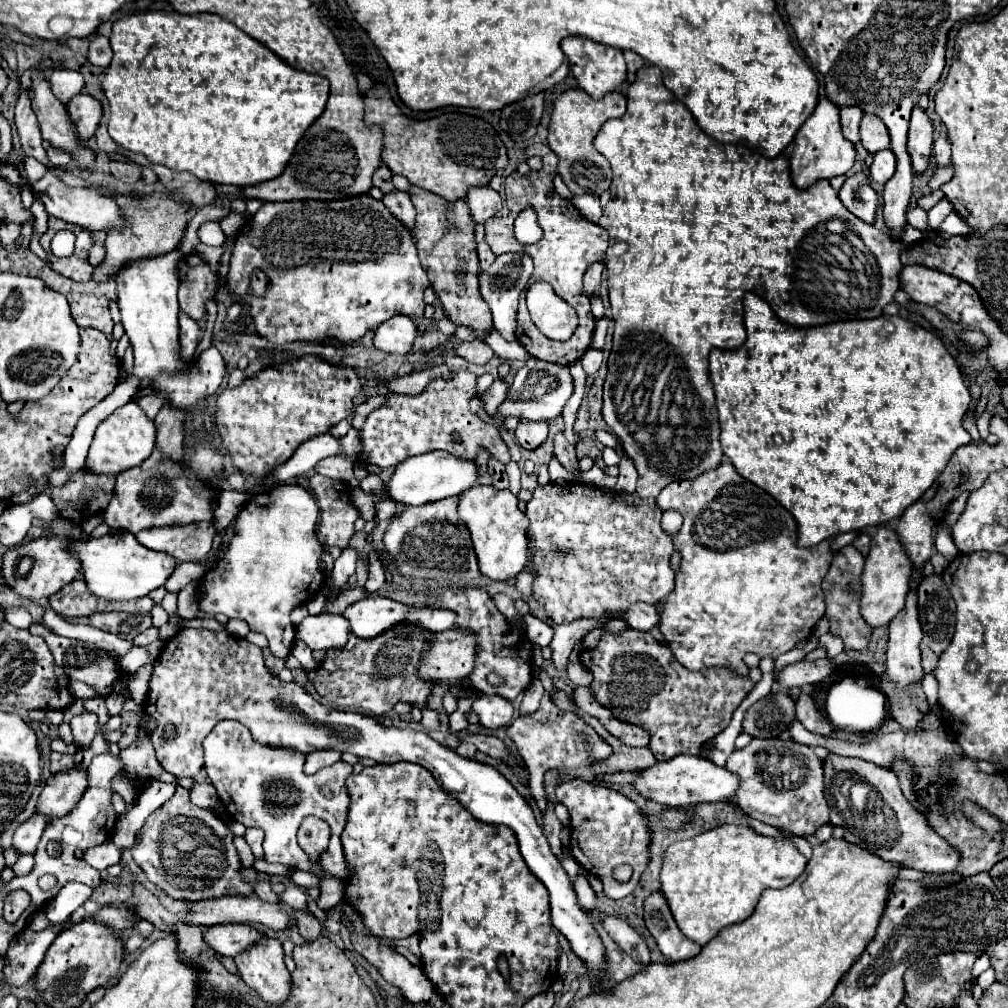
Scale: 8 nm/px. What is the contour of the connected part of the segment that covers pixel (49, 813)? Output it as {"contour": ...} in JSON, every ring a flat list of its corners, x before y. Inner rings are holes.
{"contour":[[79,767,69,769,69,773,49,777,43,793,39,795,35,815,45,817,47,821,67,815,85,793,85,785,87,785,87,771]]}

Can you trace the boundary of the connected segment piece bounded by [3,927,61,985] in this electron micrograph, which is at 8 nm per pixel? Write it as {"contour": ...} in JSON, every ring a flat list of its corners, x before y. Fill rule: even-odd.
{"contour":[[47,927,41,933,25,929,13,937,9,955,5,955,3,981,7,985,25,985,39,969,49,945,57,937,61,927]]}

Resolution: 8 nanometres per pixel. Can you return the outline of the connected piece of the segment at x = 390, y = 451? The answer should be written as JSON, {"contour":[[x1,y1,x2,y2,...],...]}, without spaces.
{"contour":[[459,371,459,373,453,373,451,381,433,379,421,395,415,395,409,399,407,395,389,395,387,405,369,413,361,429,363,463,391,467,391,465,399,465,407,457,423,455,435,449,449,451,451,455,457,455,457,457,477,459,479,447,489,449,491,457,499,459,501,463,509,463,511,457,499,431,487,421,483,421,479,415,469,411,467,395,473,395,473,397,477,395,475,381,477,377,473,373]]}

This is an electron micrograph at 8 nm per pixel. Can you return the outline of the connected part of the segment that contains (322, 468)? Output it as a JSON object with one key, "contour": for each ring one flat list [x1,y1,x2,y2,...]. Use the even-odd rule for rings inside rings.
{"contour":[[343,457,325,459,315,467,315,471,321,475,327,475,327,477,333,477,333,479,343,479,347,483,351,483,355,479,353,477,353,461,343,459]]}

